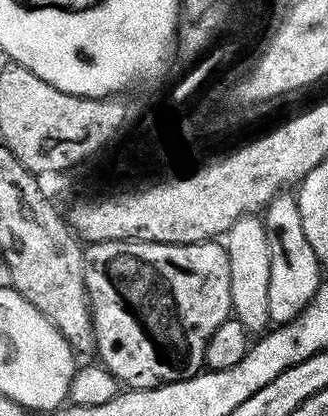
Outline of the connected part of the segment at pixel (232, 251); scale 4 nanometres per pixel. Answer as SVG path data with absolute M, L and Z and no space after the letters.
M259 215L240 217L224 235L224 245L230 261L230 290L233 315L244 328L258 334L269 325L269 241L266 240L264 221Z

